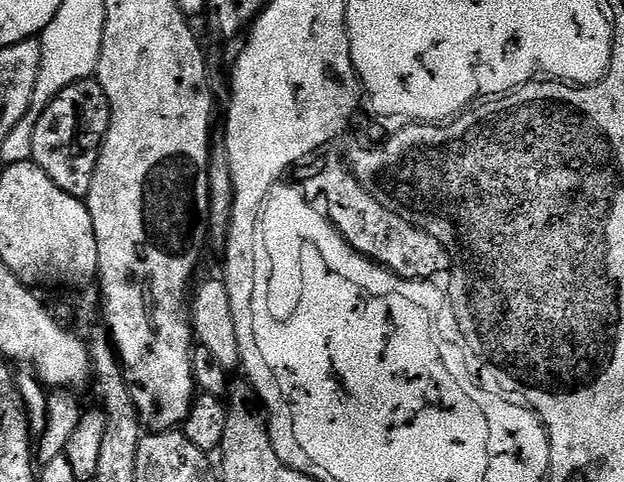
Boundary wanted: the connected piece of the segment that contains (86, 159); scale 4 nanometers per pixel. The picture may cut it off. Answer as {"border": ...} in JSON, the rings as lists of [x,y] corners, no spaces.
{"border":[[[95,79],[71,84],[52,99],[50,106],[38,118],[34,126],[31,161],[66,194],[87,197],[109,126],[110,106],[102,86]]]}

